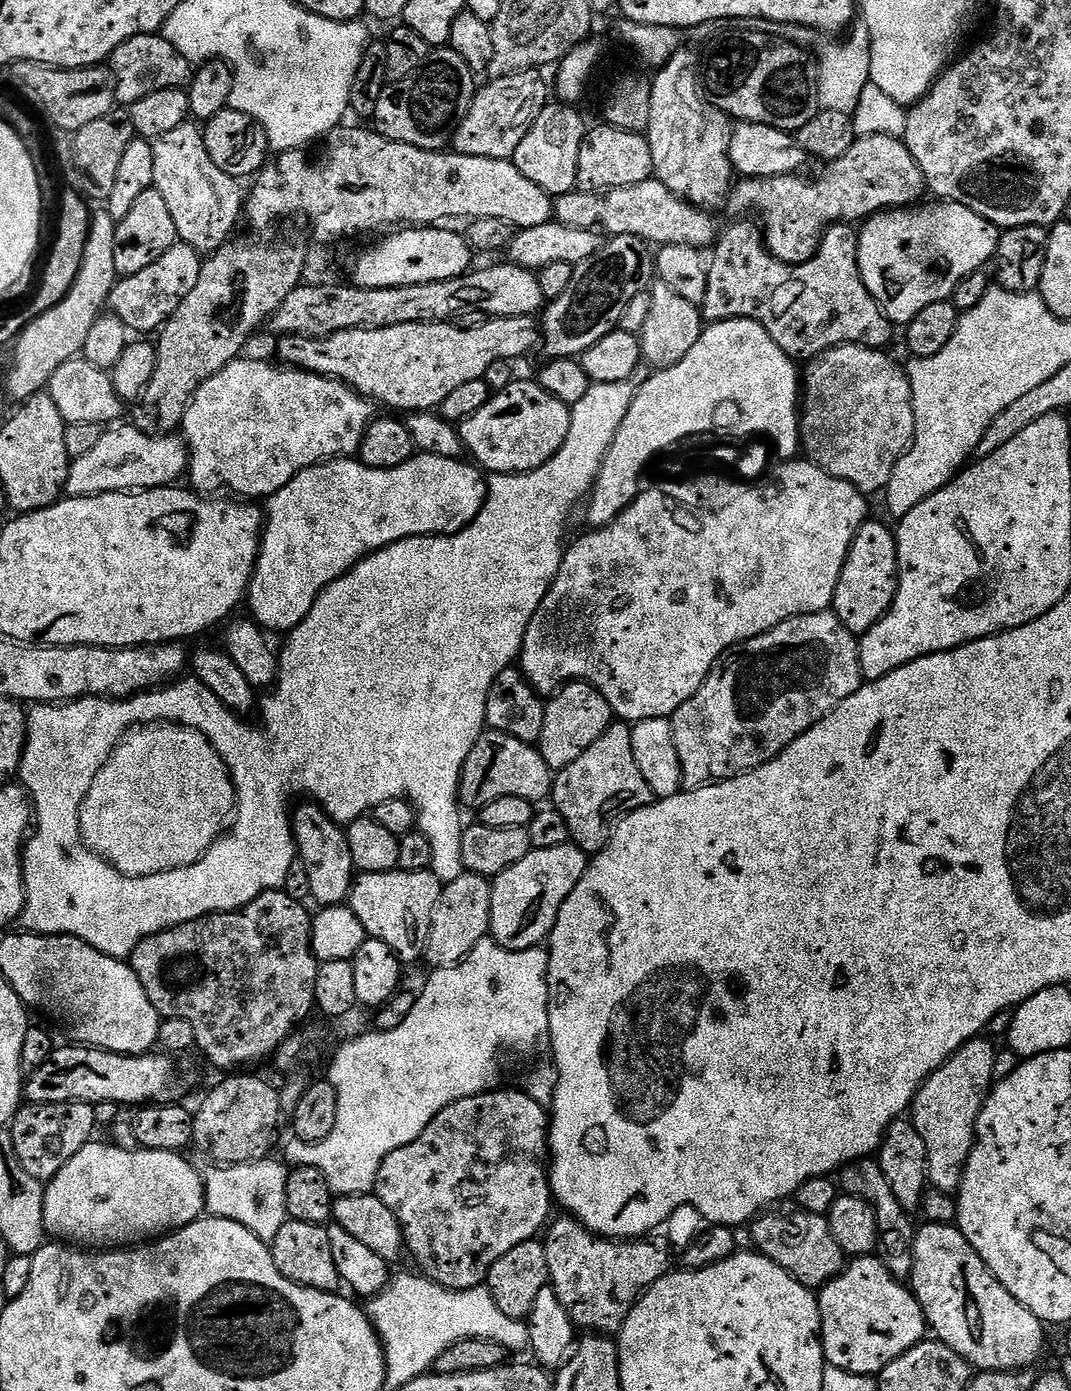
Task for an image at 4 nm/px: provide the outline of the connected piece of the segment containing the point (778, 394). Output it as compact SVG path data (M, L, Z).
M718 320L709 323L698 342L694 342L690 354L682 358L682 362L651 374L653 376L644 385L641 383L637 387L634 402L626 418L622 418L622 426L606 454L596 484L592 487L590 499L587 501L588 520L592 523L589 525L612 524L618 514L622 514L626 506L630 506L636 495L642 491L640 478L644 467L663 448L668 448L687 436L695 438L705 434L721 434L720 432L753 432L756 436L769 436L776 443L781 457L792 458L801 451L802 376L798 371L797 361L785 354L758 322Z

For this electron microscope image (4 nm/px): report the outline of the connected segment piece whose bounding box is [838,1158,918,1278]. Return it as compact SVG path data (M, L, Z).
M879 1159L851 1160L839 1173L838 1184L847 1195L861 1196L875 1210L881 1234L878 1245L879 1259L883 1260L884 1265L898 1278L911 1277L912 1247L916 1245L918 1228L917 1225L912 1225L913 1217L902 1206L902 1202L894 1198L894 1190L890 1190L890 1182L886 1182L886 1174L882 1174Z

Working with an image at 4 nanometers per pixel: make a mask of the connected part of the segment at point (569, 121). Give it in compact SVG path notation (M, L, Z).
M550 102L538 114L538 122L530 126L530 134L522 138L522 146L511 158L513 164L534 186L553 198L565 196L567 192L577 191L578 158L580 147L586 135L584 120L576 113L575 107L563 102Z

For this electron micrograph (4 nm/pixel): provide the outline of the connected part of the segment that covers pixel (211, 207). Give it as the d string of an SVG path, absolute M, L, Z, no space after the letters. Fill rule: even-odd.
M186 122L170 134L151 141L154 150L154 182L152 187L162 194L174 218L176 235L202 254L216 252L227 244L236 223L242 220L246 196L240 193L241 181L214 166L214 158L206 150L203 131L195 123Z

